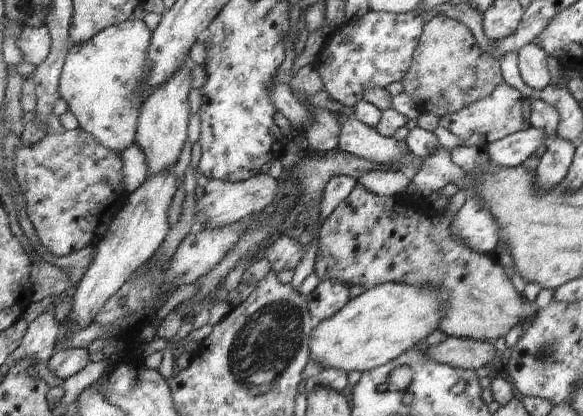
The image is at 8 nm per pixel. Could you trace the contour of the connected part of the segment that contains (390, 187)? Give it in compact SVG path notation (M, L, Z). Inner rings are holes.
M374 169L368 174L362 174L356 183L378 196L397 196L404 193L410 184L410 178L406 178L406 175L410 174L403 171L393 173Z

